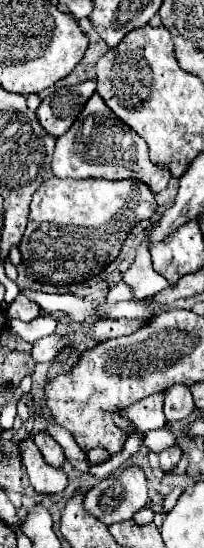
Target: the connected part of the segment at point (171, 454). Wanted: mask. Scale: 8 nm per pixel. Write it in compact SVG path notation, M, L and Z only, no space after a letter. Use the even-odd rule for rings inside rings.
M172 446L172 448L164 450L164 452L160 452L160 468L162 468L162 472L172 472L176 468L176 464L180 462L180 456L182 456L182 452L180 452L178 446Z

